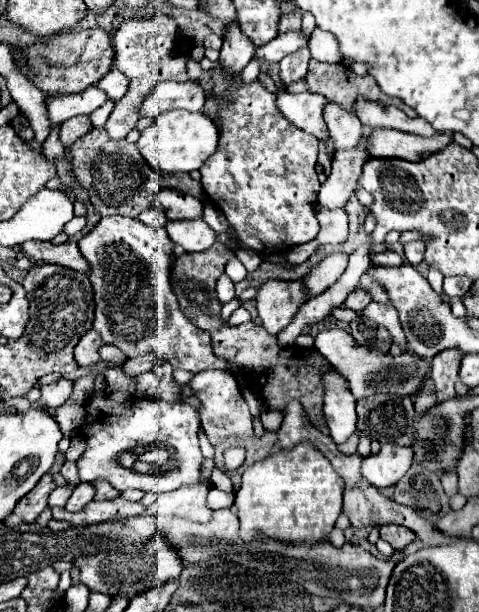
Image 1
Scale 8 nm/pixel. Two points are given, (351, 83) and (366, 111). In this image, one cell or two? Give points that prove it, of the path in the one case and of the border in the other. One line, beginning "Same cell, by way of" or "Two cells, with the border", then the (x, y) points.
Two cells, with the border (354, 110), (354, 105), (358, 102), (358, 98), (363, 98), (385, 105), (397, 106), (409, 117), (415, 115)

